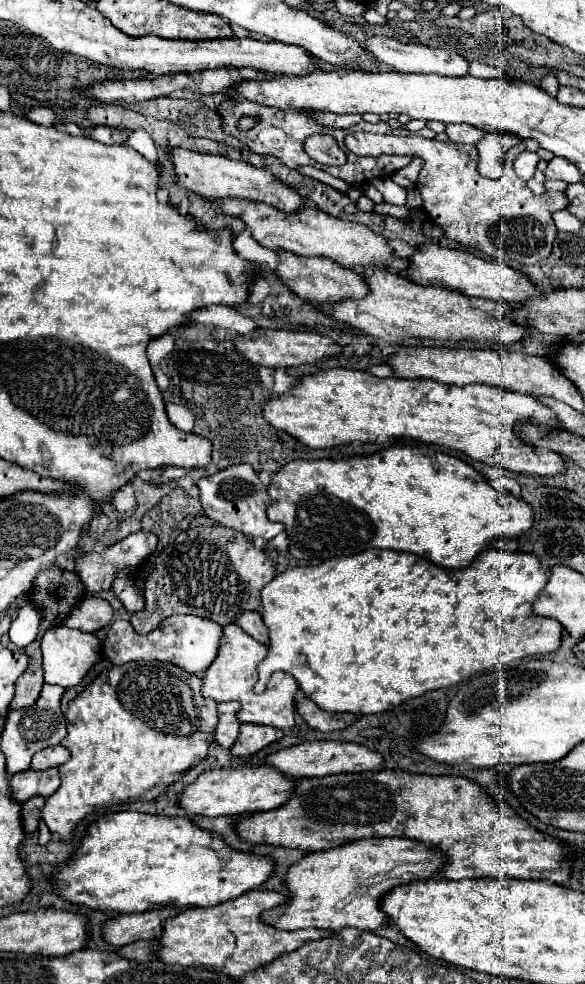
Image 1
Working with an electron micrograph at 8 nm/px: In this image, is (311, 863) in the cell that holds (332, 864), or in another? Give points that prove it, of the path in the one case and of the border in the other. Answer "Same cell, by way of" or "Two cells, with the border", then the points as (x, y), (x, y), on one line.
Same cell, by way of (320, 860)

